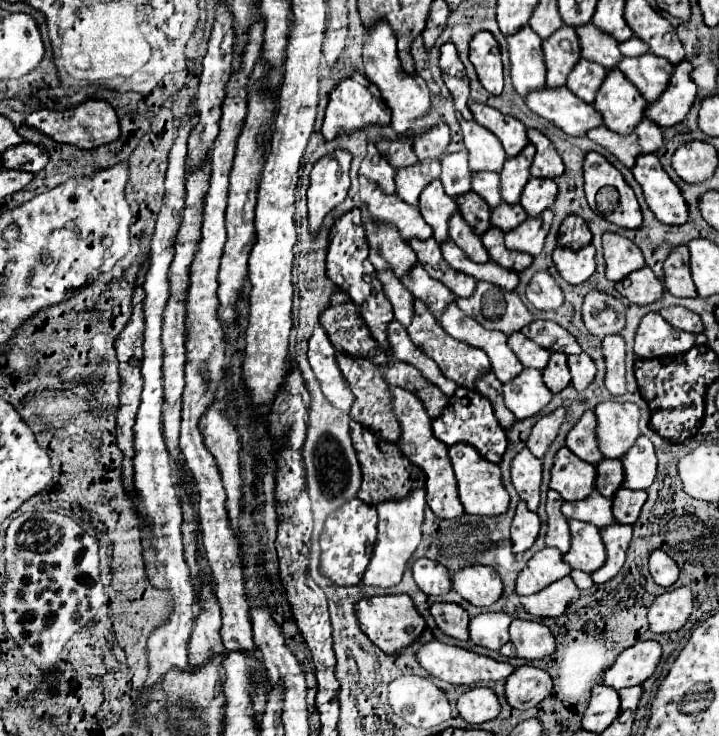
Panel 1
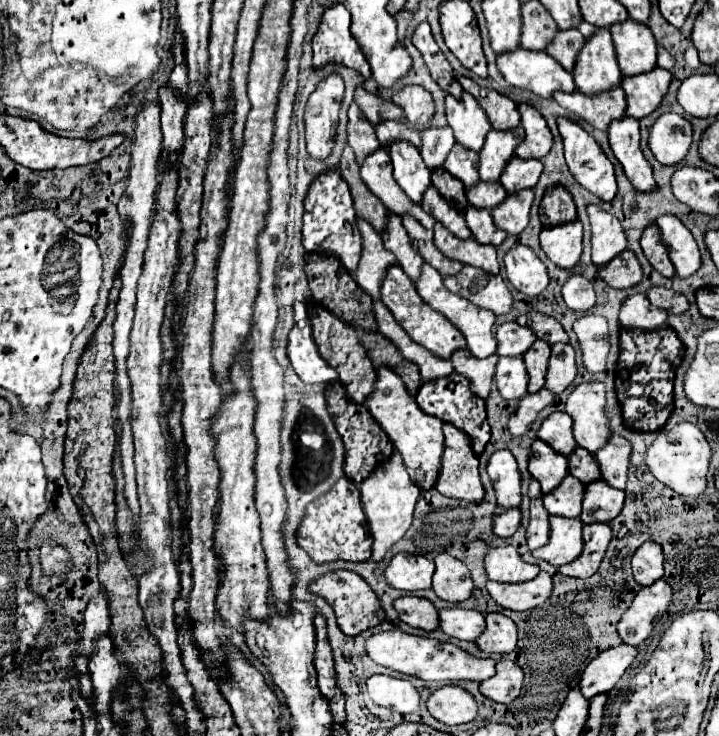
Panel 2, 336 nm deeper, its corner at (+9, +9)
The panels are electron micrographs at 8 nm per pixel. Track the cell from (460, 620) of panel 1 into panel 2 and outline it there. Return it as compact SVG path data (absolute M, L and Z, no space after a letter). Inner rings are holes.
M403 596L403 598L395 600L395 610L397 610L399 618L413 628L423 628L423 630L439 628L439 612L425 598Z

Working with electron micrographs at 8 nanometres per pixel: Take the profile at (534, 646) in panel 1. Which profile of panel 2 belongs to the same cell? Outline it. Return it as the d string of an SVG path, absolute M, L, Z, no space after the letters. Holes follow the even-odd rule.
M499 612L487 614L485 620L487 620L487 628L477 638L477 646L487 654L493 654L493 652L507 654L507 652L515 650L515 646L517 646L515 622L503 614L499 614Z

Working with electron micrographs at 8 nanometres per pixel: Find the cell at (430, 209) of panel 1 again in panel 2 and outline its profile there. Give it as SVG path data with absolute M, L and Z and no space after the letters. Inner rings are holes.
M393 142L389 156L393 160L393 176L401 190L413 202L421 202L425 190L431 186L431 170L423 164L419 150L409 142Z

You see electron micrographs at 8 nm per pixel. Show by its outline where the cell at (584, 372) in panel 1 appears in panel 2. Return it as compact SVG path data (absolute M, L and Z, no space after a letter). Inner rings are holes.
M553 344L551 346L551 360L549 370L545 376L545 388L549 388L553 394L561 394L577 376L577 364L575 364L575 350L571 344Z

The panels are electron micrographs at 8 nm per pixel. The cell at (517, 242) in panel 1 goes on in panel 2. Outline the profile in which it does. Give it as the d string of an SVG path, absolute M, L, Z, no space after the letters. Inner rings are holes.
M525 190L525 192L507 196L503 204L491 210L495 226L511 236L517 236L529 224L531 204L533 204L533 190Z

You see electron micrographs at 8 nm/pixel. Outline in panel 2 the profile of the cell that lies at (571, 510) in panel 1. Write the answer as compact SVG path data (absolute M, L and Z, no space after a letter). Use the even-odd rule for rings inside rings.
M567 476L559 488L543 496L543 504L549 514L565 516L565 518L579 518L581 502L585 496L585 484Z

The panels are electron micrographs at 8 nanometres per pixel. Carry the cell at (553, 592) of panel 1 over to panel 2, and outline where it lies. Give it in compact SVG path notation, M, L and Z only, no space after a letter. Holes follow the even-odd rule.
M541 572L537 578L519 584L501 584L501 582L487 582L487 592L499 606L509 610L531 610L543 604L553 592L553 578L547 572Z

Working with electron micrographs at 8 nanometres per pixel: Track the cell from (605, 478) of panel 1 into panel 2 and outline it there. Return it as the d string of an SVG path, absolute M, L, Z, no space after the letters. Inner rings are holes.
M575 448L575 452L569 456L569 464L571 464L571 476L581 480L583 484L599 480L599 464L593 458L593 454L587 452L585 448Z

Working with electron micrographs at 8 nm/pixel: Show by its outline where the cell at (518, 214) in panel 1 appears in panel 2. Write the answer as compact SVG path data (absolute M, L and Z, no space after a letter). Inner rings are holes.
M479 182L467 190L467 198L475 208L493 210L507 198L507 192L499 182Z

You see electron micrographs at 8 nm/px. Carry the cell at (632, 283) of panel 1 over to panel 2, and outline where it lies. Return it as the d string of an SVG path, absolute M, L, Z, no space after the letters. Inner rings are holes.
M631 250L621 252L615 260L611 260L611 264L599 268L599 276L611 286L611 288L631 288L635 284L641 282L643 278L643 270L641 264L637 262L635 254Z

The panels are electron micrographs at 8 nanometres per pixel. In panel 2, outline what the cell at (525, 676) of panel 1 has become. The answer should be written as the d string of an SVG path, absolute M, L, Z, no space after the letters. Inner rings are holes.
M499 660L497 662L497 674L489 680L483 680L481 692L501 704L511 704L519 694L523 686L523 670L513 660Z

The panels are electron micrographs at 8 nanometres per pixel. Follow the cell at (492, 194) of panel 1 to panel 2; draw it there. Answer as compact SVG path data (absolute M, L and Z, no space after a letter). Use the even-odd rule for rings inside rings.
M455 144L455 148L451 148L443 168L447 172L451 172L453 176L457 176L465 188L471 188L473 184L479 182L479 154Z

